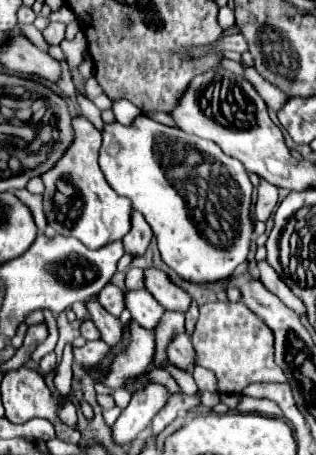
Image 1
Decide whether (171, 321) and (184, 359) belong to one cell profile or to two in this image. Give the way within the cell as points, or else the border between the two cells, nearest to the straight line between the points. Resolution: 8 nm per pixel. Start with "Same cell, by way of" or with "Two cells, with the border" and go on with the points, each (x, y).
Two cells, with the border (167, 361), (167, 357), (165, 357), (165, 345), (169, 343), (169, 339), (172, 339), (174, 336), (184, 333), (185, 331)

